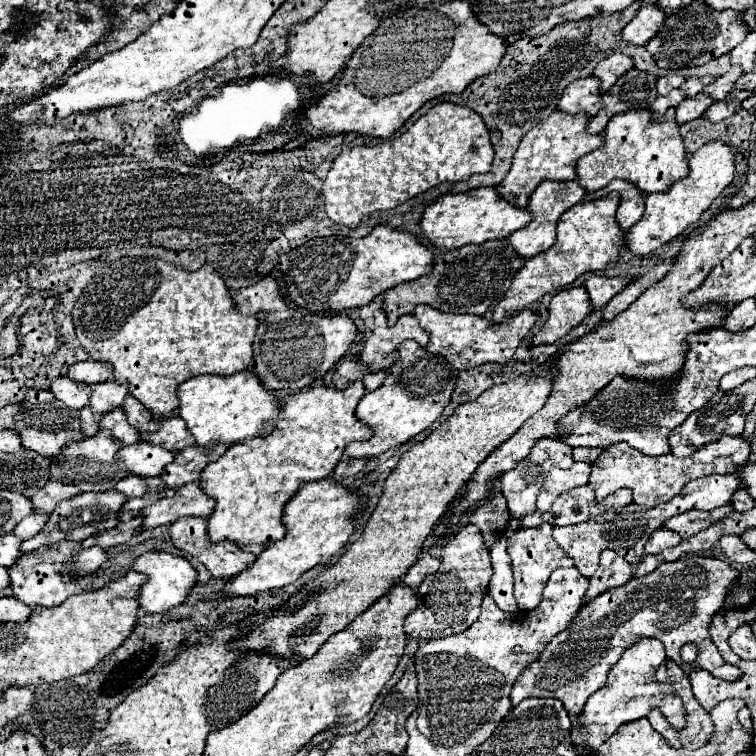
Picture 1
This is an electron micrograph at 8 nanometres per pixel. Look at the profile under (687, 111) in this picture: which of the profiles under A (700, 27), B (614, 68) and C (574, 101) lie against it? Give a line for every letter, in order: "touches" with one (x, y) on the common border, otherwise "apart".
A: apart
B: apart
C: apart

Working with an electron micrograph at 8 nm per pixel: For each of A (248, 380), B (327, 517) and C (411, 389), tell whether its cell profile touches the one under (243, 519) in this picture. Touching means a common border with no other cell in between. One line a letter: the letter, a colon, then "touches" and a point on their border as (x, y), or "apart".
A: touches (264, 436)
B: touches (284, 506)
C: touches (362, 423)

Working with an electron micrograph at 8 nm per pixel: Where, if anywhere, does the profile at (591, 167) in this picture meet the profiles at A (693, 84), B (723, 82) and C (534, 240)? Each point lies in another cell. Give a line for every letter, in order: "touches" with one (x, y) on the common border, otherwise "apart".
A: apart
B: apart
C: touches (580, 185)

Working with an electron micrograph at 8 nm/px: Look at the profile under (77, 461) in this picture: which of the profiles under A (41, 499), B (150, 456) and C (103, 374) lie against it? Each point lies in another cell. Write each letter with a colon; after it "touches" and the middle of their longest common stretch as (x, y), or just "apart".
A: touches (67, 483)
B: touches (120, 462)
C: apart

